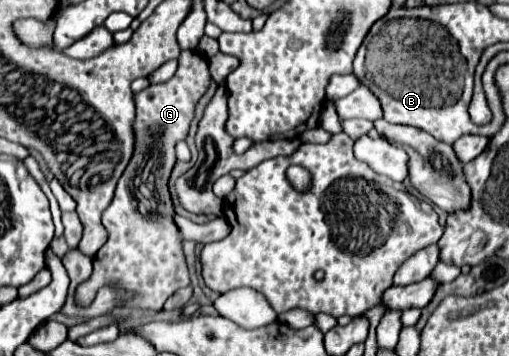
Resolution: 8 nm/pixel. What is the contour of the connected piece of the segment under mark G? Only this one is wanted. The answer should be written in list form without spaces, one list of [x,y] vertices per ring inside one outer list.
[[[182,50],[178,72],[174,74],[172,80],[168,80],[164,84],[152,84],[134,96],[134,102],[136,102],[136,120],[132,126],[134,128],[134,152],[132,152],[132,158],[122,174],[122,178],[118,180],[112,204],[104,210],[102,224],[108,230],[108,242],[92,258],[94,272],[92,272],[90,280],[78,286],[78,292],[76,292],[78,304],[88,306],[94,300],[98,288],[112,286],[112,288],[120,288],[124,292],[136,294],[122,308],[162,310],[164,302],[176,290],[190,284],[188,268],[186,268],[186,260],[184,260],[184,250],[182,250],[182,238],[180,238],[178,226],[174,222],[176,212],[174,212],[172,196],[168,190],[168,180],[170,180],[172,168],[176,164],[176,150],[174,150],[176,142],[186,140],[188,130],[190,130],[190,122],[192,122],[194,110],[196,110],[194,106],[206,94],[206,90],[210,88],[210,82],[212,82],[212,78],[208,72],[206,58],[200,56],[200,52],[196,52],[196,50]]]

